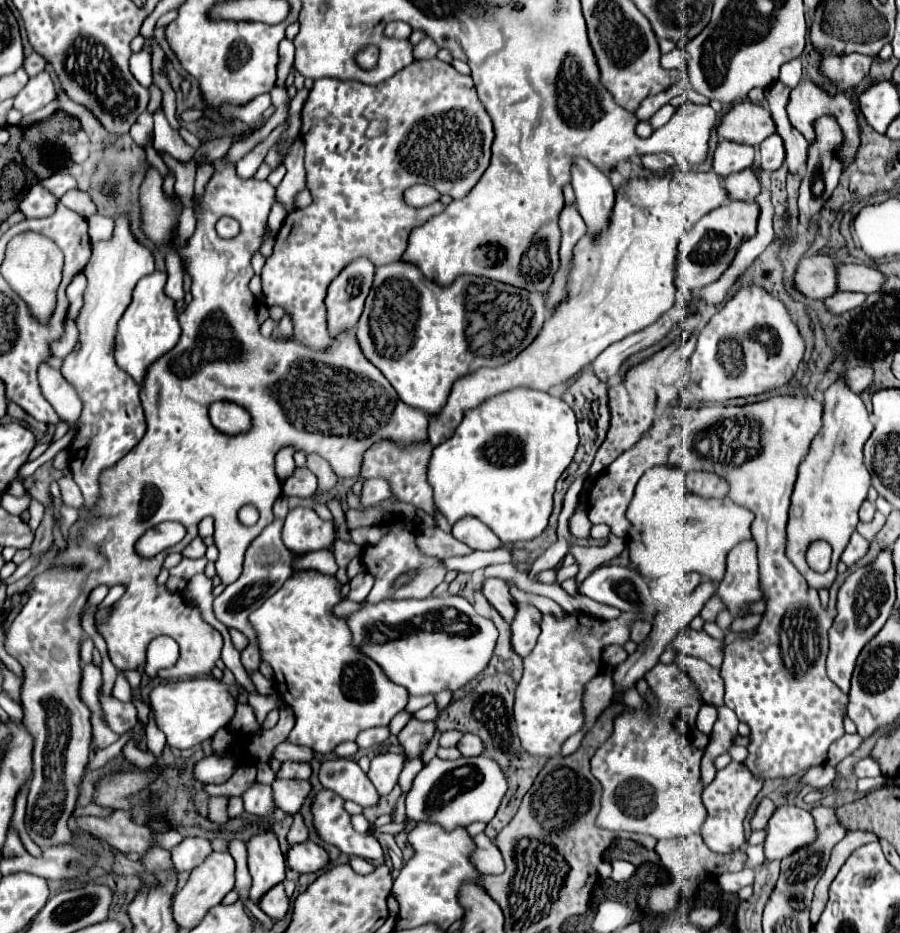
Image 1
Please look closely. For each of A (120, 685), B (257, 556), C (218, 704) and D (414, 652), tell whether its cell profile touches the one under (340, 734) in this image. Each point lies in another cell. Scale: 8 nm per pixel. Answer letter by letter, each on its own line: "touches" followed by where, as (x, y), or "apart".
A: apart
B: touches (257, 609)
C: apart
D: touches (373, 660)

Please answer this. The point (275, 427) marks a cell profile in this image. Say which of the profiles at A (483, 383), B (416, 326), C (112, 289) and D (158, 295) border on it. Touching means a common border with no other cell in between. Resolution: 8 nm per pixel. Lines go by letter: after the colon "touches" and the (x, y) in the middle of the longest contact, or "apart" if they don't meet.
A: touches (426, 427)
B: touches (387, 379)
C: touches (123, 455)
D: touches (167, 351)

